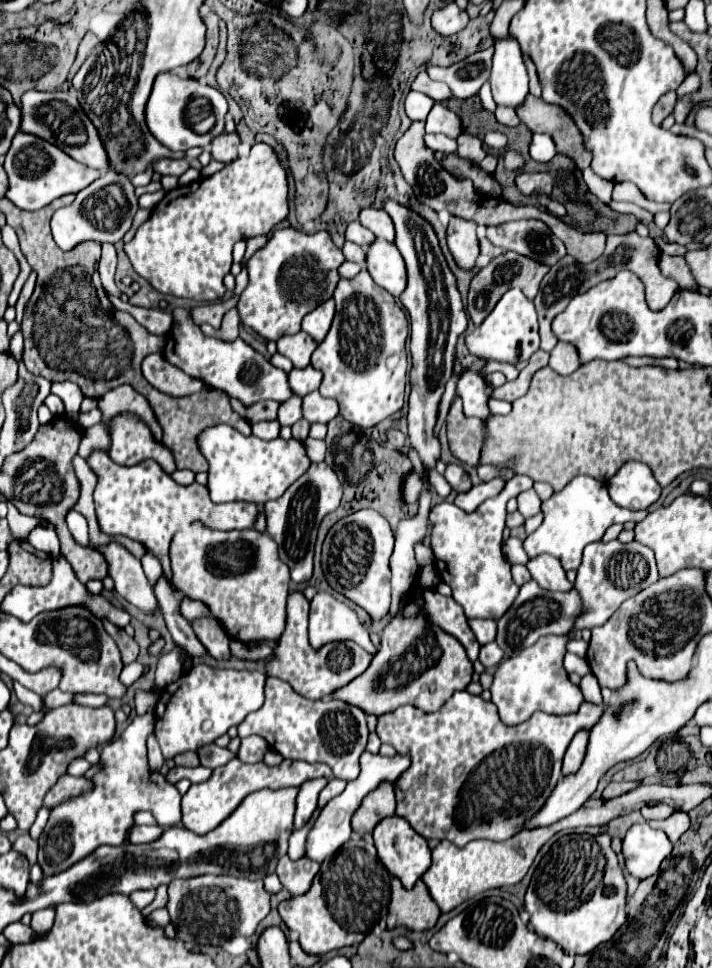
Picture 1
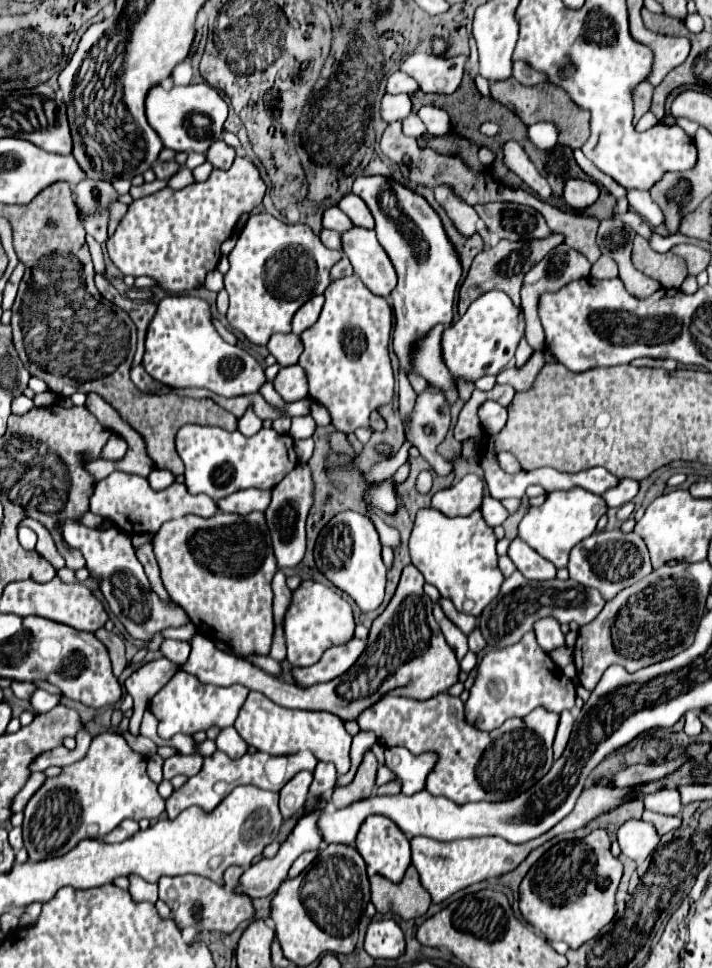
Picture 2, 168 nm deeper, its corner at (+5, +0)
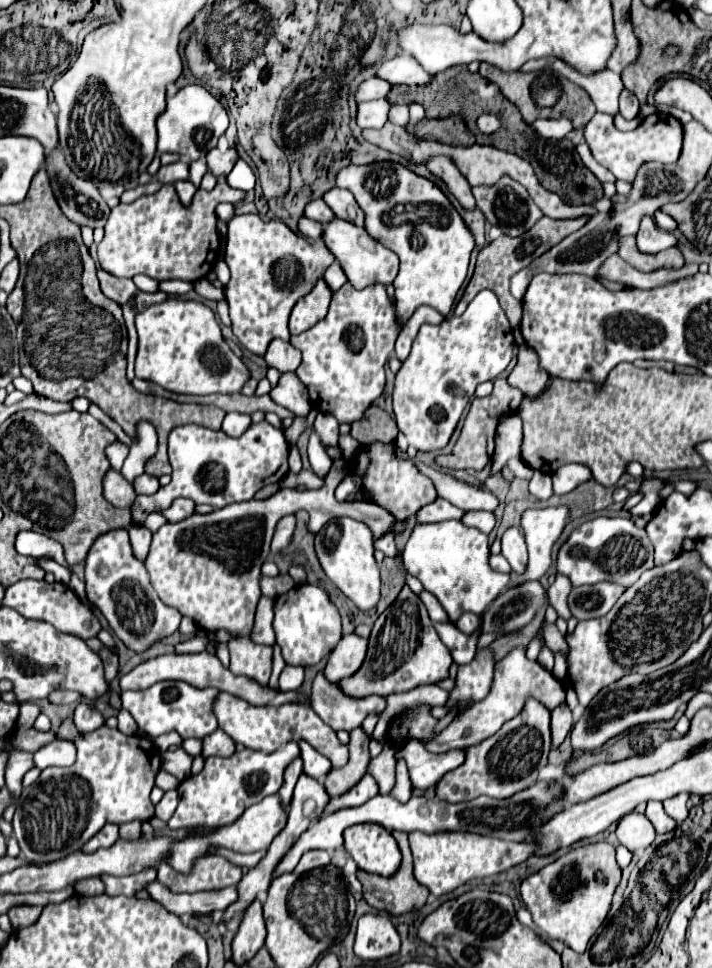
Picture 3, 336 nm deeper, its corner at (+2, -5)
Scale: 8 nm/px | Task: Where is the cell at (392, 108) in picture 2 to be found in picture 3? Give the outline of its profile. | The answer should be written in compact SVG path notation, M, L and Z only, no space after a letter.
M386 98L358 104L358 126L360 128L382 128L388 122L390 108L392 104Z

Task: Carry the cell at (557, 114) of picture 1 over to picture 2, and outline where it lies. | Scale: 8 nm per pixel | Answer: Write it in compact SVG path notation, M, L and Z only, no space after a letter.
M509 77L507 81L489 81L489 89L491 89L491 97L501 101L503 105L507 105L509 109L513 109L525 125L533 125L535 121L557 123L561 145L579 149L589 139L589 113L585 109L577 107L571 101L571 97L567 97L567 93L563 93L563 89L559 89L557 85L543 81L539 85L529 87L529 85L521 85L519 81L515 81L515 77Z

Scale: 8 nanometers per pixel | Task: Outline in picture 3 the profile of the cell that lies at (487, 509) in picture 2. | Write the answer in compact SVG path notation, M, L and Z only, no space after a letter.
M478 510L478 512L468 512L466 518L462 518L462 522L464 522L466 526L478 528L478 530L484 532L484 534L490 534L490 532L494 530L494 526L496 526L496 516L494 516L494 512Z

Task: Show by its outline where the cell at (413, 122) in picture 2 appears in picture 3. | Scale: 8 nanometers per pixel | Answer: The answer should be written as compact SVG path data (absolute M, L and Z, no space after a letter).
M394 104L394 110L390 110L390 122L396 126L406 126L410 122L410 114L408 114L408 106L402 104Z

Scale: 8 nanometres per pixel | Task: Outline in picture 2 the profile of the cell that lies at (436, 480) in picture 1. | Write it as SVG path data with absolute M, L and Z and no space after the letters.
M353 275L331 281L319 321L301 335L305 349L299 365L307 375L309 397L327 407L337 431L353 433L357 427L370 430L371 411L393 399L395 379L387 349L391 331L391 309L385 297L371 293Z

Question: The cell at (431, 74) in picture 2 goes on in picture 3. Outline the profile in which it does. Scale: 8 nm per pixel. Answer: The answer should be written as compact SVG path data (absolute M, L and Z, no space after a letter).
M398 54L392 60L376 64L376 76L402 86L426 86L432 82L432 76L426 74L410 54Z

